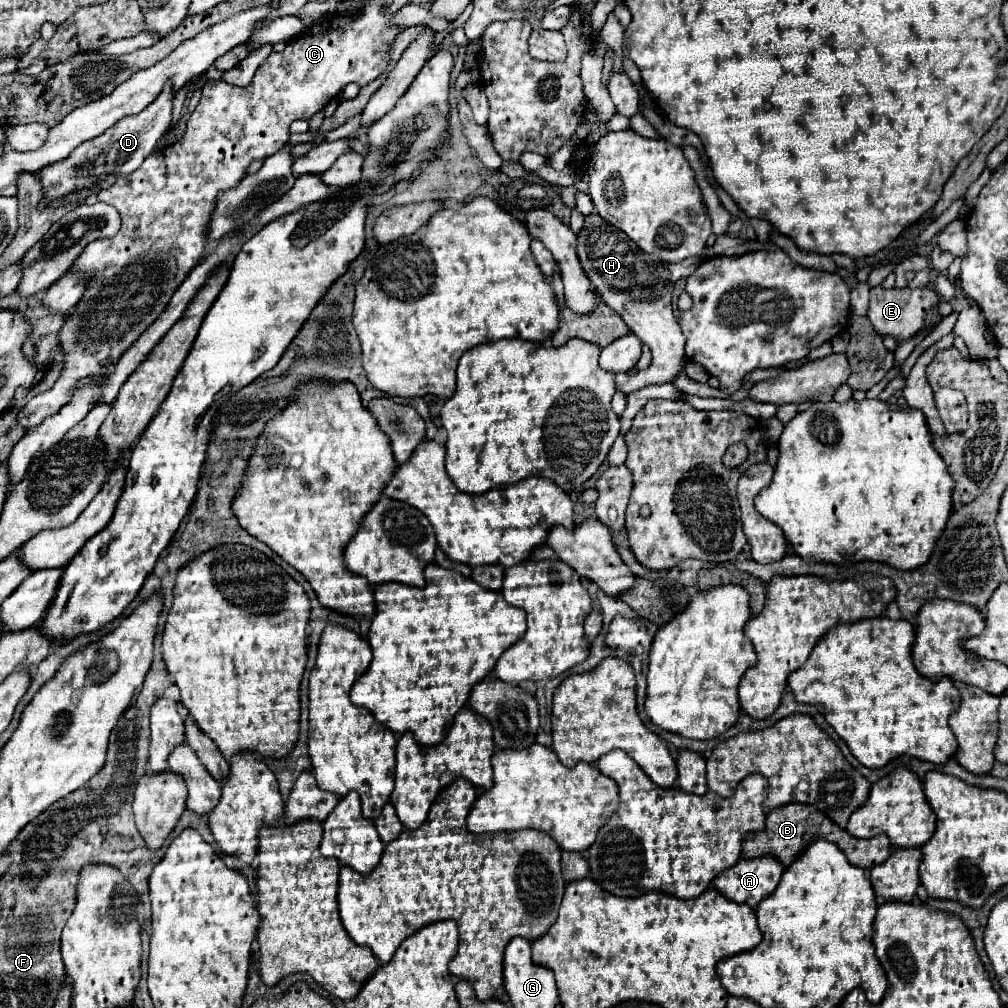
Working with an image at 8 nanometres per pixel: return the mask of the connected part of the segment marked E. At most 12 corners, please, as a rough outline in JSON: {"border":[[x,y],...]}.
{"border":[[877,286],[867,318],[897,342],[943,320],[931,288]]}

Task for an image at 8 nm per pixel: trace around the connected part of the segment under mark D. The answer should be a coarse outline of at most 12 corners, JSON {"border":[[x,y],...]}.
{"border":[[171,80],[137,116],[39,172],[45,198],[109,188],[171,128]]}

